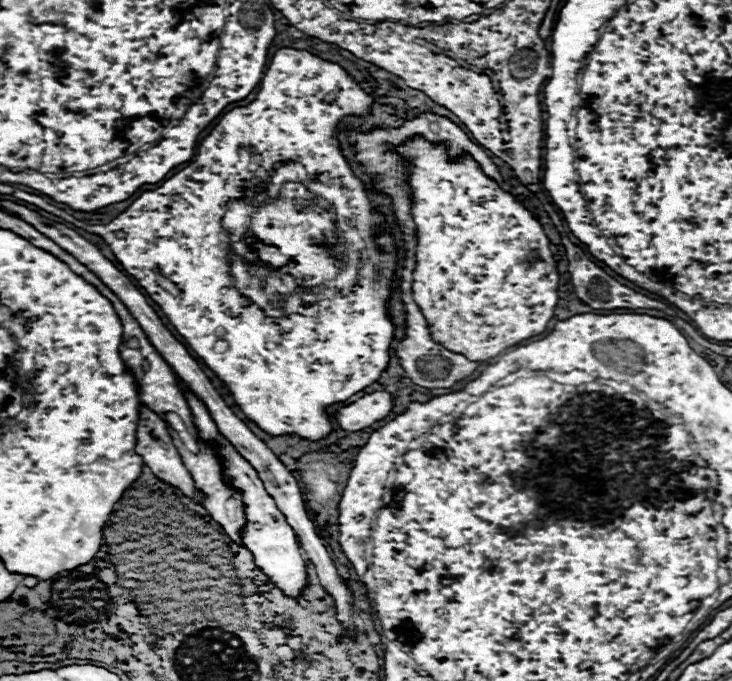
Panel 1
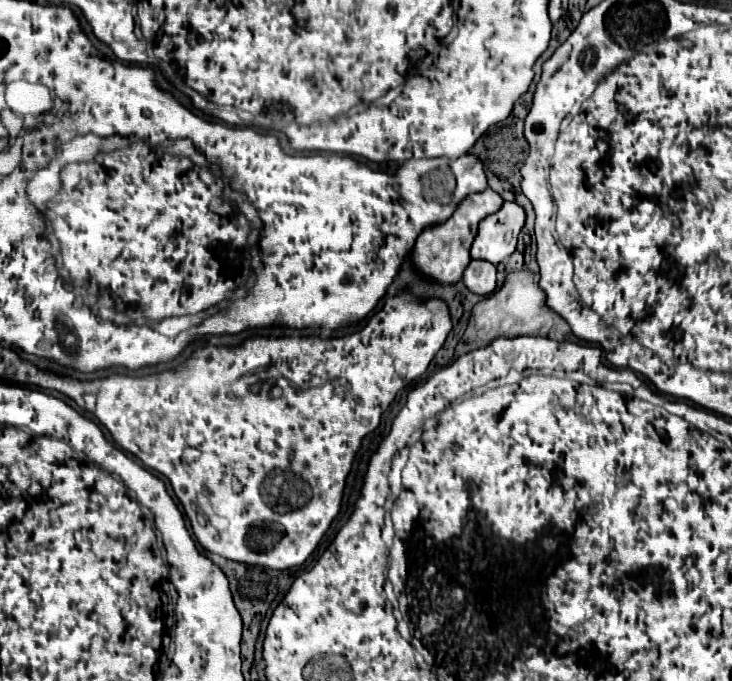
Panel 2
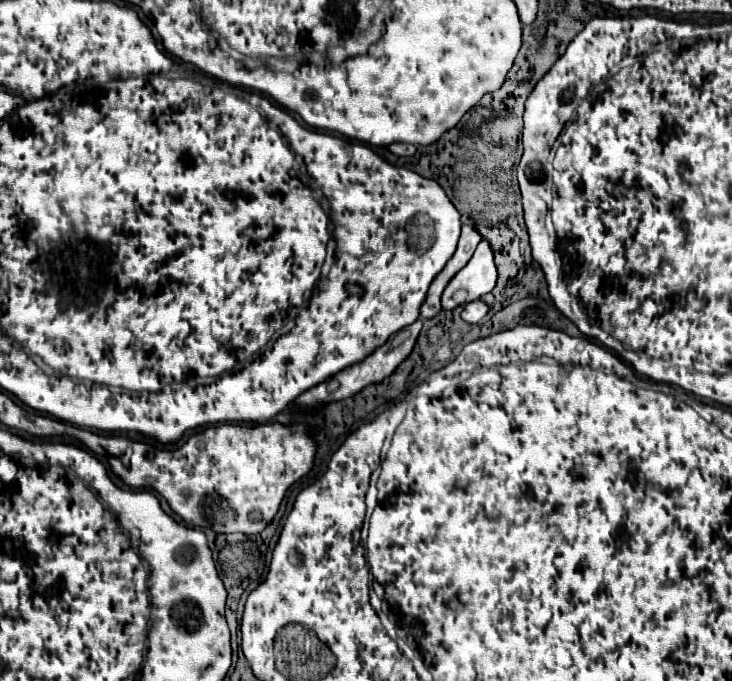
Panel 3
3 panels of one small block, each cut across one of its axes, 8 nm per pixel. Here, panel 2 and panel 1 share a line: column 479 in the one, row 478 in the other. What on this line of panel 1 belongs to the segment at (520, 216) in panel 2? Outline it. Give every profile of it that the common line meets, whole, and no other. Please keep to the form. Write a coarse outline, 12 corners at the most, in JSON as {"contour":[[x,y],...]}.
{"contour":[[184,386],[200,438],[218,442],[244,492],[244,544],[290,598],[308,588],[306,558],[256,470]]}

